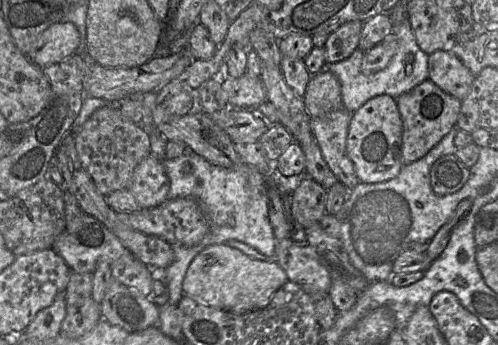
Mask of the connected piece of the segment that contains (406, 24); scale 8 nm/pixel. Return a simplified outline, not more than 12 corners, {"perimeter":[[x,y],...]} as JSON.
{"perimeter":[[408,16],[393,26],[398,51],[370,75],[366,52],[323,66],[354,113],[379,95],[397,99],[429,79],[429,55]]}

